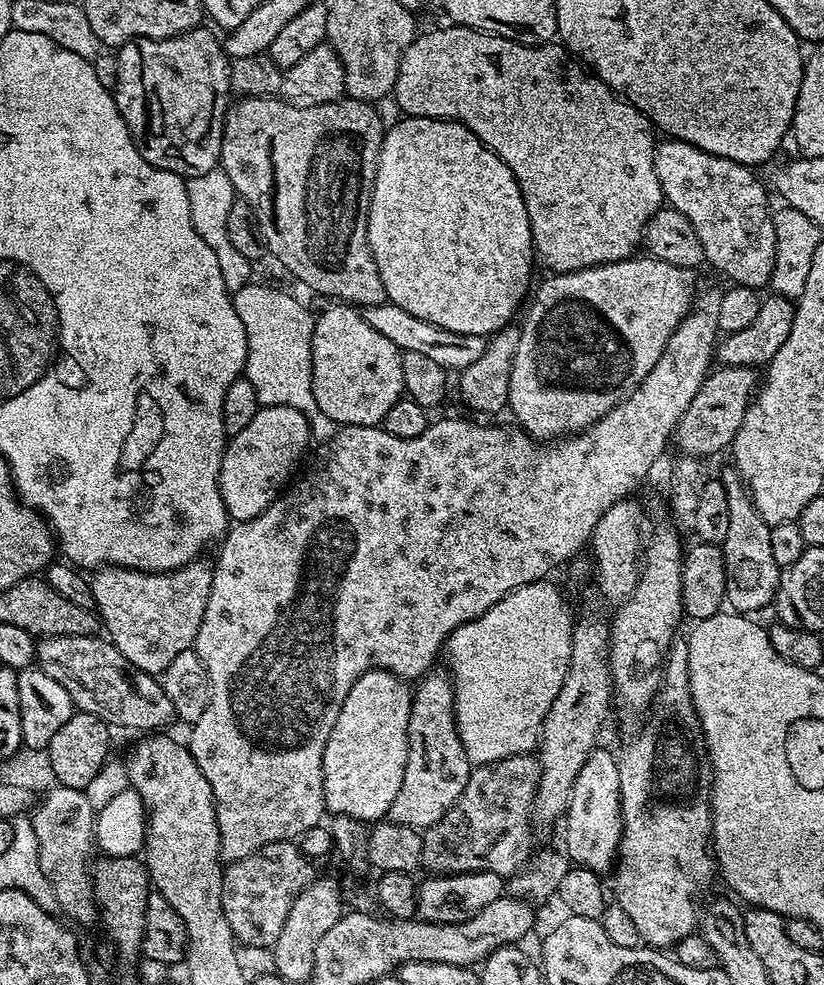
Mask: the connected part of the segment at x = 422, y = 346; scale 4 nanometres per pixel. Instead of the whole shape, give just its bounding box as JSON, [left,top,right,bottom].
[363,302,488,374]

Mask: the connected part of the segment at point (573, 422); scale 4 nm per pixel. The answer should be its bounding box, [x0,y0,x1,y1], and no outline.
[507,254,698,442]

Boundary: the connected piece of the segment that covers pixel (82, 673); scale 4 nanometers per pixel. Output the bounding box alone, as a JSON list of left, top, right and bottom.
[36,635,173,732]

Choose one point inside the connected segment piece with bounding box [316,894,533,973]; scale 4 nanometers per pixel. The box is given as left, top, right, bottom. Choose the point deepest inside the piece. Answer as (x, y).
(358, 936)

